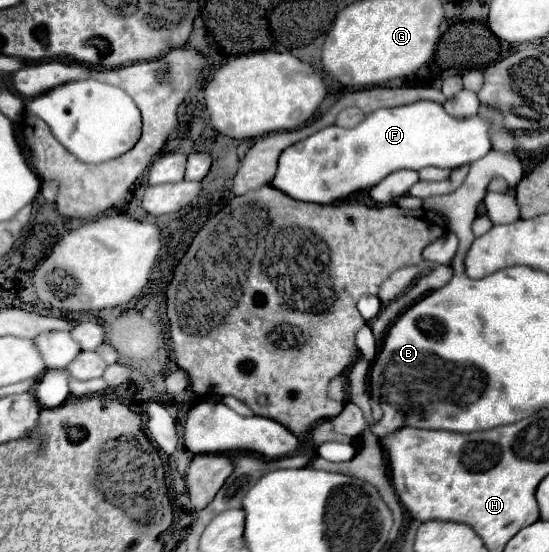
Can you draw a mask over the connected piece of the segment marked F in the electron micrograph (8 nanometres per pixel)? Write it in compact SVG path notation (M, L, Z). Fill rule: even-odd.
M416 101L402 107L392 109L378 109L370 113L360 125L354 129L342 129L342 127L326 127L308 139L288 147L278 161L278 173L272 181L272 185L292 199L298 201L310 201L310 203L334 203L338 199L348 197L354 191L374 187L380 183L386 175L398 169L422 169L422 167L448 167L456 169L466 163L474 163L482 159L492 149L490 141L490 121L476 117L452 117L446 113L446 109L440 103L434 101Z

